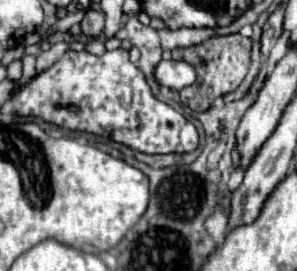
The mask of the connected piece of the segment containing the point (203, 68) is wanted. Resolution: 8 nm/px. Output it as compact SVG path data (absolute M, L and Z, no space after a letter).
M228 34L228 36L212 36L196 46L190 46L190 48L172 50L172 58L190 62L198 72L196 82L192 86L186 86L184 90L180 90L180 100L186 106L190 106L194 112L206 112L216 98L222 98L224 94L236 90L238 84L248 74L250 48L252 48L250 38L244 38L240 34Z

